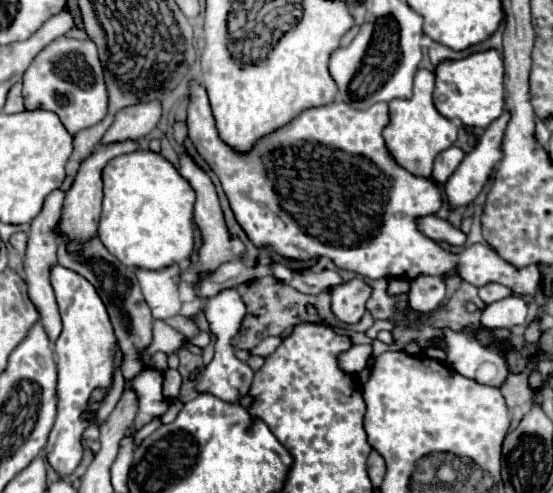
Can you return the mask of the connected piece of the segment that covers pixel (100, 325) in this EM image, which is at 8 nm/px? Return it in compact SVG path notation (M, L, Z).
M58 263L50 271L52 287L56 293L56 301L62 315L62 335L56 341L56 355L58 355L58 417L54 429L48 437L48 463L60 477L70 475L80 459L82 459L82 431L90 425L82 419L84 411L96 411L100 403L88 405L88 397L96 387L110 387L114 377L114 353L118 351L118 343L114 337L114 329L102 303L100 295L84 279L80 273L60 267Z

